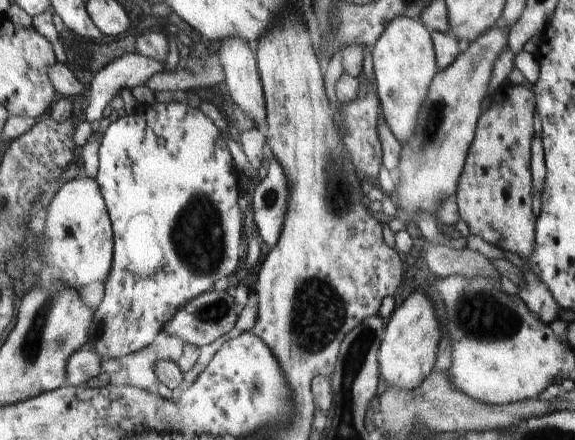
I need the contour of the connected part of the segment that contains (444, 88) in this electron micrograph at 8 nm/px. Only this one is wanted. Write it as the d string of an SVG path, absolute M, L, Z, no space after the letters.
M501 23L470 43L468 51L459 53L449 68L438 70L418 116L418 127L410 141L402 146L401 160L394 175L396 191L392 198L396 205L408 213L410 221L414 222L414 214L418 209L426 211L427 215L435 217L436 208L447 197L454 196L462 173L465 159L475 138L475 129L482 113L482 99L489 93L489 81L494 62L500 52L507 47L507 33L509 29L502 27Z

